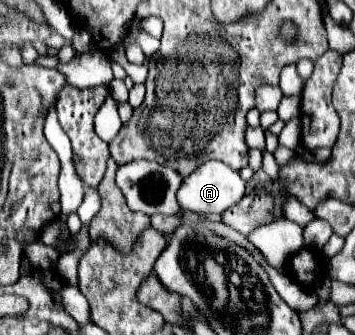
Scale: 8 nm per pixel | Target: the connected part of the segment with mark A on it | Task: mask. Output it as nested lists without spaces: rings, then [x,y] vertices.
[[[209,160],[197,168],[191,176],[187,176],[177,192],[177,200],[181,208],[197,212],[197,214],[223,214],[231,206],[235,206],[245,196],[245,182],[241,180],[239,172],[233,172],[227,164],[219,160]]]

